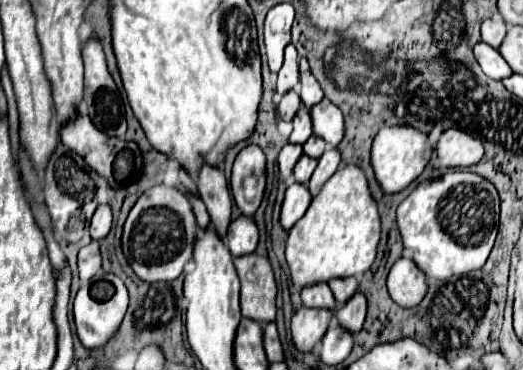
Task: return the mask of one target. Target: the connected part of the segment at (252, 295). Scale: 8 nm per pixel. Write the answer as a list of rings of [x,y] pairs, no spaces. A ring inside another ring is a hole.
[[[258,254],[234,258],[240,276],[242,316],[256,322],[270,322],[276,316],[276,282],[270,262]]]

